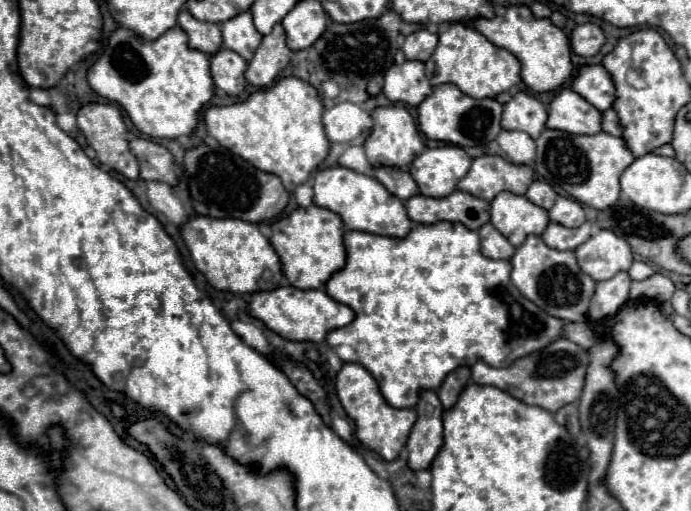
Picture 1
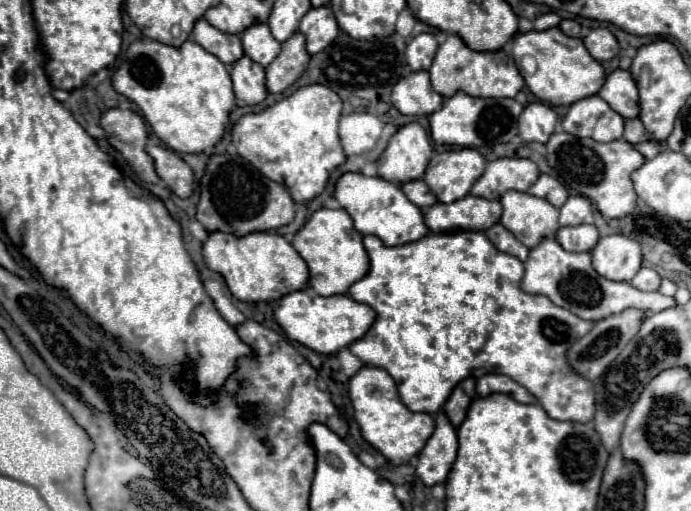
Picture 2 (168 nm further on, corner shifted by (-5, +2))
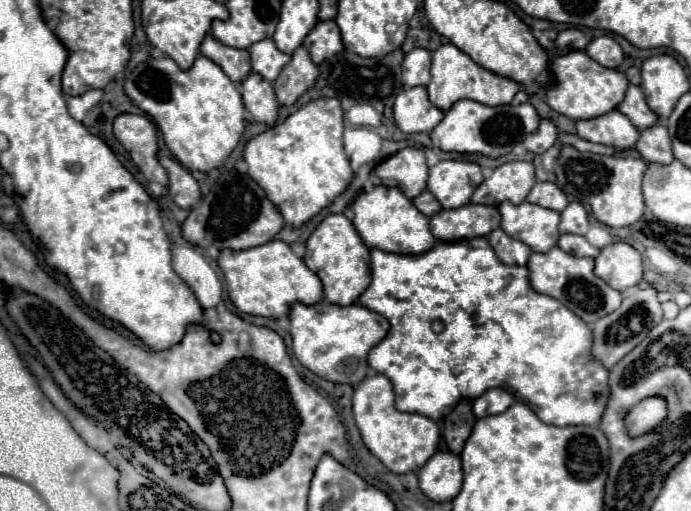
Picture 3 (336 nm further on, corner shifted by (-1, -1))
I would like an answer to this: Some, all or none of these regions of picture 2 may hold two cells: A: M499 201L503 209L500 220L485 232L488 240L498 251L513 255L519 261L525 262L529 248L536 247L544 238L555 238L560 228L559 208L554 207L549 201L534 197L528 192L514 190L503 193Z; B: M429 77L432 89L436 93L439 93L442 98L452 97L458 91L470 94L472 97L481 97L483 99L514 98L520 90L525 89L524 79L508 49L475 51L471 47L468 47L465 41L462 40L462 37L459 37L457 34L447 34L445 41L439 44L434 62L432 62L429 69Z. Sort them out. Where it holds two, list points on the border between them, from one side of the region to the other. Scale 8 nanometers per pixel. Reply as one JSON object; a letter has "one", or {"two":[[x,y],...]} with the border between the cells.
{"A":{"two":[[499,221],[525,246],[529,247]]},"B":"one"}

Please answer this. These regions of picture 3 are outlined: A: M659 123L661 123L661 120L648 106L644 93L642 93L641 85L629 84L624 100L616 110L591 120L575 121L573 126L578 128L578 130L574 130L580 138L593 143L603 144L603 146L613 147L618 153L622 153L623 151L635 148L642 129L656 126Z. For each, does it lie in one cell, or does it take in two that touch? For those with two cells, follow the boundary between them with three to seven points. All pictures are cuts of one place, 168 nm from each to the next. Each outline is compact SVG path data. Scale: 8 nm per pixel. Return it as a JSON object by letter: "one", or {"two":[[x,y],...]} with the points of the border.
{"A":{"two":[[616,109],[621,111],[640,131]]}}

